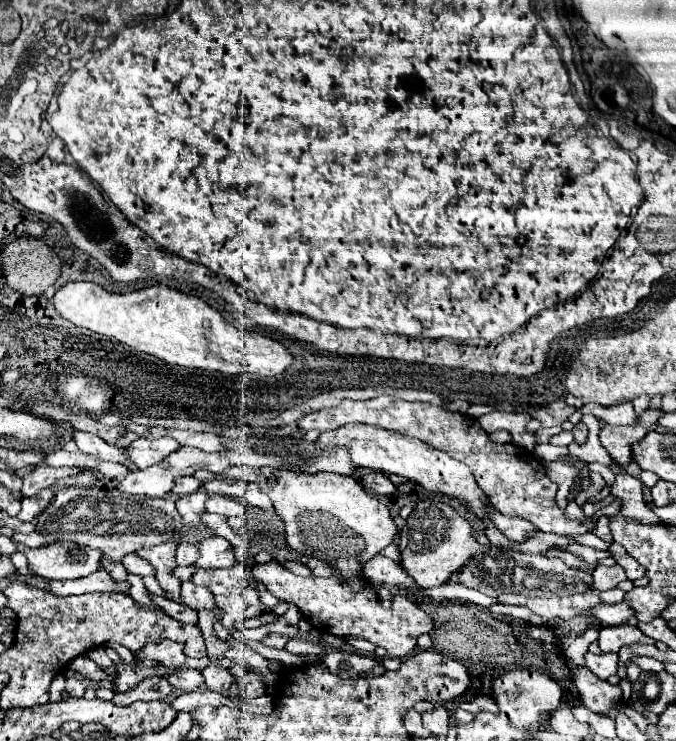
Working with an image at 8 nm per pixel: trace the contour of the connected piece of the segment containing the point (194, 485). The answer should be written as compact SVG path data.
M180 477L176 483L174 483L174 491L178 497L182 495L190 495L194 491L198 491L202 487L202 483L196 479L196 477Z

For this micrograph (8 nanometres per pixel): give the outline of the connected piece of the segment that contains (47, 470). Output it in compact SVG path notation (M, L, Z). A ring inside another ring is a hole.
M38 465L36 469L28 471L22 481L22 493L24 497L34 497L46 487L54 487L58 479L64 479L68 475L76 475L78 467L50 467L50 465Z

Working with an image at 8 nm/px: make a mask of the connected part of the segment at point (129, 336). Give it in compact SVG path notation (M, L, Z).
M74 281L56 291L54 307L64 319L78 327L114 337L136 351L156 355L172 365L232 375L258 373L264 377L274 377L292 363L292 355L286 347L280 347L278 341L254 331L236 329L202 299L166 285L154 285L132 293L110 293L98 283Z

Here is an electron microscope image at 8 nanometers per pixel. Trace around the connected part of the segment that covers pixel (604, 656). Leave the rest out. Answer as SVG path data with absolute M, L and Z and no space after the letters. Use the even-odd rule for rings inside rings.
M586 653L586 667L600 679L608 679L618 671L618 653Z

